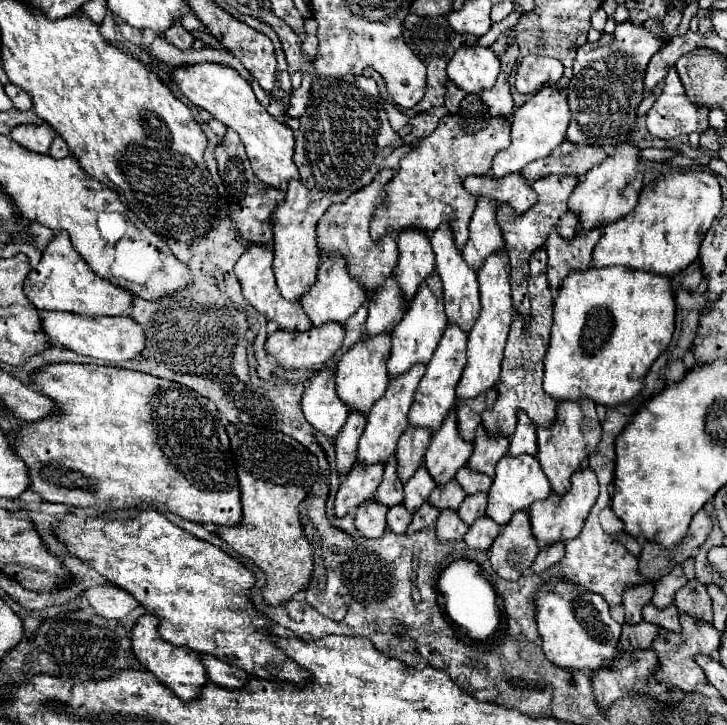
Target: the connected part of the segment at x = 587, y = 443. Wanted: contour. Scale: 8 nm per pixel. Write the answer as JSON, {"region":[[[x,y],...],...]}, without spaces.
{"region":[[[560,400],[556,408],[556,420],[552,422],[552,426],[548,428],[536,426],[536,434],[538,434],[536,458],[540,460],[544,474],[552,484],[552,490],[562,494],[566,492],[566,488],[570,488],[570,476],[574,474],[574,470],[584,466],[590,452],[594,452],[594,448],[598,446],[602,428],[592,400]]]}

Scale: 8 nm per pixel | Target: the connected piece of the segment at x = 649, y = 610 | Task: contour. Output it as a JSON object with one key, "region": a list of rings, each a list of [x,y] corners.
{"region":[[[646,604],[646,608],[642,610],[642,616],[660,626],[660,628],[666,628],[670,632],[680,632],[680,622],[678,622],[678,608],[674,604],[666,606],[666,608],[656,608],[654,604]]]}

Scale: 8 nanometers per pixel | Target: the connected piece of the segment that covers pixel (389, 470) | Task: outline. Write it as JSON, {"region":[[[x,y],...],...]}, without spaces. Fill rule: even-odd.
{"region":[[[392,456],[388,462],[386,462],[386,468],[384,468],[384,478],[382,478],[382,484],[378,488],[378,494],[376,498],[380,500],[380,504],[384,506],[394,506],[394,504],[400,504],[404,500],[404,492],[402,492],[402,482],[396,474],[396,456]]]}

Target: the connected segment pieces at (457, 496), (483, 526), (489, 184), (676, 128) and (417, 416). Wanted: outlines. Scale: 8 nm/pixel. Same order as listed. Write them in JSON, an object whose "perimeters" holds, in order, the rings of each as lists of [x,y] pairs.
{"perimeters":[[[[452,478],[450,482],[436,486],[430,494],[430,504],[434,504],[440,510],[458,510],[458,506],[462,504],[462,500],[466,498],[466,492],[462,490],[462,486]]],[[[482,516],[470,526],[470,530],[464,536],[464,542],[472,550],[488,550],[498,534],[500,534],[500,526],[488,516]]],[[[508,174],[502,178],[494,176],[468,176],[464,188],[476,196],[492,196],[498,202],[508,202],[518,214],[524,214],[532,204],[538,202],[538,194],[532,190],[522,174]]],[[[670,68],[662,94],[646,116],[646,126],[652,136],[672,140],[682,134],[708,130],[708,108],[696,106],[688,100],[676,68]]],[[[446,324],[442,338],[438,342],[438,348],[434,350],[434,356],[426,366],[426,374],[422,376],[422,380],[416,388],[416,394],[414,394],[414,402],[412,402],[412,408],[408,414],[408,422],[412,426],[438,430],[442,420],[452,410],[454,400],[456,400],[454,390],[456,390],[460,374],[466,366],[466,342],[468,342],[468,334],[462,328],[458,328],[456,324]]]]}

